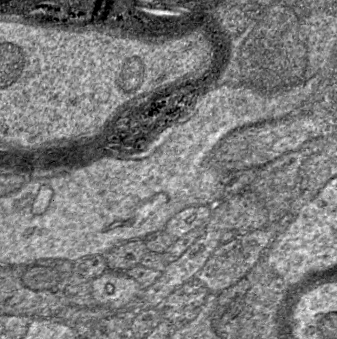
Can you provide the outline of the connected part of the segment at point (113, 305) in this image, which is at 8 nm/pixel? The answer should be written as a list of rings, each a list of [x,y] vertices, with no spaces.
[[[107,270],[91,280],[92,296],[96,304],[112,310],[124,308],[133,300],[138,300],[144,290],[123,272]]]

